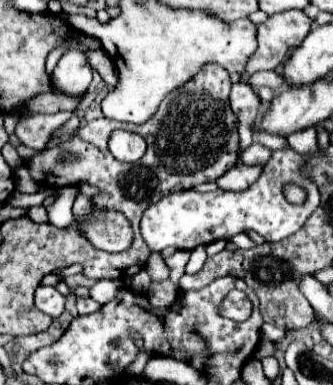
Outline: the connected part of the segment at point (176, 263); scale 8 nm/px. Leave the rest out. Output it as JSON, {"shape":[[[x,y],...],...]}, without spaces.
{"shape":[[[175,251],[169,259],[165,259],[167,267],[171,270],[170,279],[177,287],[177,293],[179,293],[179,277],[185,273],[185,265],[189,261],[189,253],[191,251]]]}

